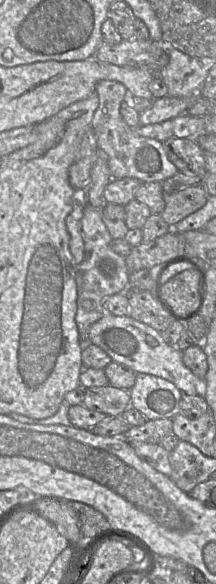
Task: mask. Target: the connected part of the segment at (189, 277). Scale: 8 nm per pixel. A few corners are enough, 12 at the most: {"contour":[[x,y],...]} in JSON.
{"contour":[[190,267],[162,284],[160,298],[176,315],[198,305],[198,272]]}

